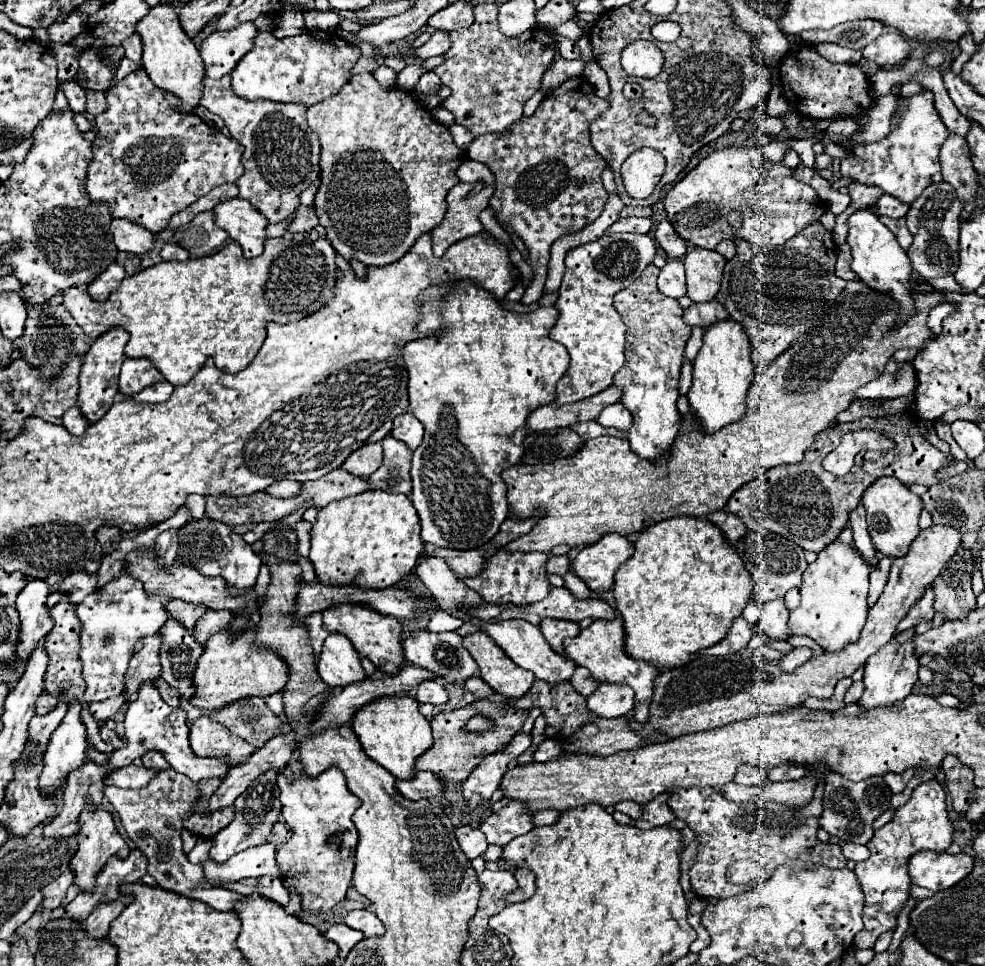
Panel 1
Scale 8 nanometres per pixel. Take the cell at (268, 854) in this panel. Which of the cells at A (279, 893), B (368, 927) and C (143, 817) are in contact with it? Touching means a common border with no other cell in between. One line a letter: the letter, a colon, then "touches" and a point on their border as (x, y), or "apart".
A: touches (249, 877)
B: apart
C: touches (206, 879)

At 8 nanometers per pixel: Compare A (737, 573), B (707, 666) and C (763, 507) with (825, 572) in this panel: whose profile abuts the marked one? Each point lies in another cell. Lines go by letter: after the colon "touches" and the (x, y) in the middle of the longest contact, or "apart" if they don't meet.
A: apart
B: touches (856, 639)
C: touches (828, 544)

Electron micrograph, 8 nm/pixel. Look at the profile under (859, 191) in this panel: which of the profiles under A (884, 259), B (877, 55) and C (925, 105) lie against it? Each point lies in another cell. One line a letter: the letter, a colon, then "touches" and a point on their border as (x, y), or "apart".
A: touches (863, 207)
B: apart
C: touches (870, 185)

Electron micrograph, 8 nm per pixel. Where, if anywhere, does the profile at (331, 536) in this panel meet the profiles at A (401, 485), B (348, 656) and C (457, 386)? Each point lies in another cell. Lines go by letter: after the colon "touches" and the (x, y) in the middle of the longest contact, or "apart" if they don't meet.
A: touches (391, 492)
B: apart
C: touches (417, 519)

